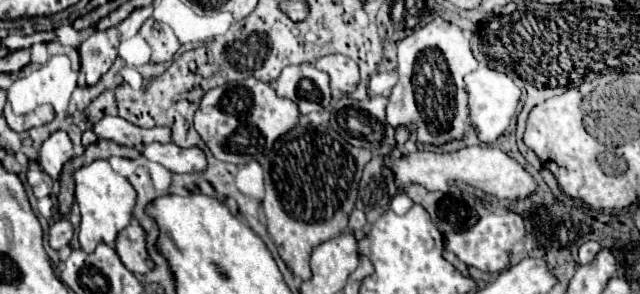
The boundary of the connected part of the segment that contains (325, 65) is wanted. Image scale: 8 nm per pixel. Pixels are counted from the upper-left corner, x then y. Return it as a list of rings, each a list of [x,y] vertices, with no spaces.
[[[334,54],[334,56],[324,56],[314,62],[314,66],[330,76],[330,86],[340,90],[342,94],[352,94],[360,82],[360,72],[358,64],[352,58]]]

